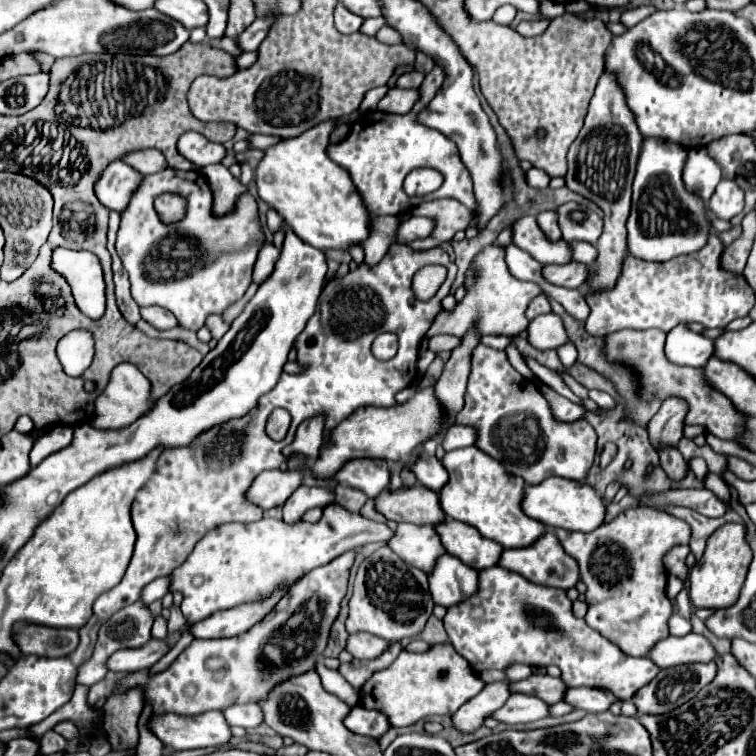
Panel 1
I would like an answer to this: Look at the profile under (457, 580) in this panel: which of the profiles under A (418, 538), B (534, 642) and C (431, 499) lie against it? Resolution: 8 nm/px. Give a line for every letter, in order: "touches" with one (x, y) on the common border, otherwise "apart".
A: touches (436, 562)
B: touches (471, 596)
C: apart

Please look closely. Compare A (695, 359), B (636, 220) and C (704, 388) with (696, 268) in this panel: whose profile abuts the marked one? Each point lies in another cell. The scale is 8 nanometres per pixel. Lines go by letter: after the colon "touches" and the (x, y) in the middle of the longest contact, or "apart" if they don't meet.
A: touches (677, 324)
B: touches (672, 257)
C: touches (637, 329)

